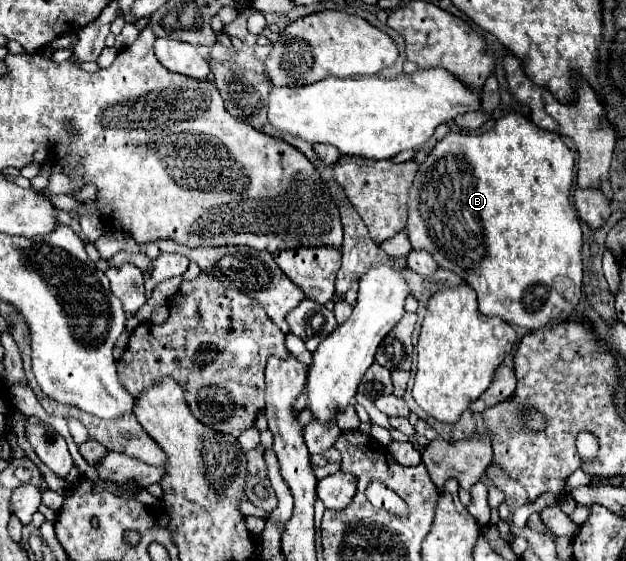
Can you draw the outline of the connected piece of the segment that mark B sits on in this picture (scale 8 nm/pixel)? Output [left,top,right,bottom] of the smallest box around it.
[406,113,582,329]

